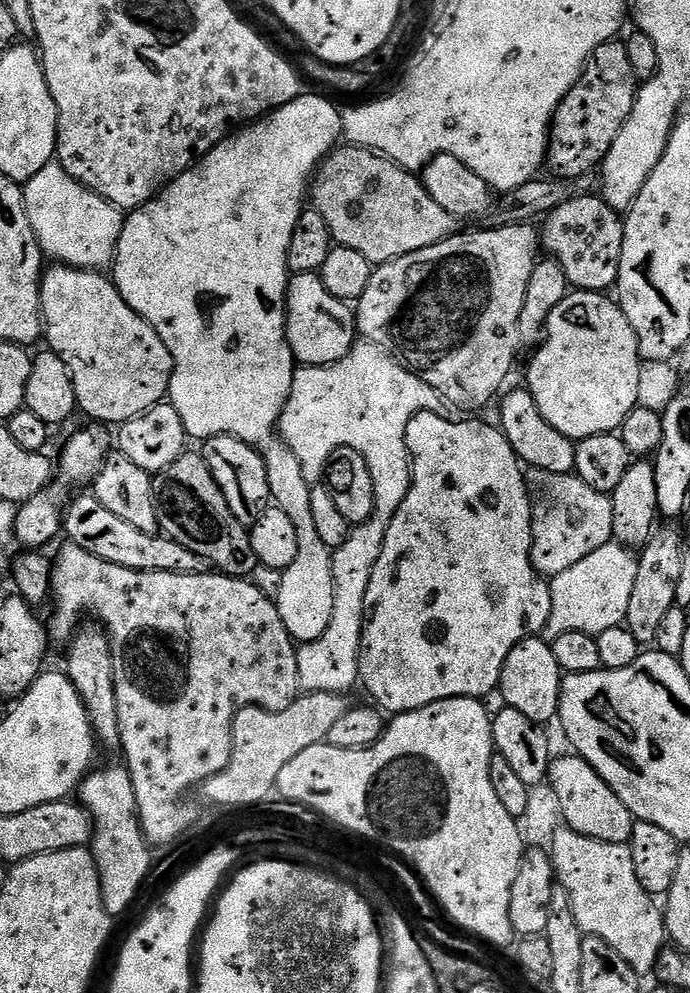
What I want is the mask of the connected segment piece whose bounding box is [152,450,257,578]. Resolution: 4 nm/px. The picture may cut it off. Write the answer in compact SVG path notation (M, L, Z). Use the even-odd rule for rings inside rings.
M185 450L179 458L174 462L170 462L170 466L166 466L166 470L155 473L152 477L152 489L154 490L154 498L156 499L156 513L158 514L158 522L160 523L160 532L163 535L170 537L174 542L178 542L178 546L186 546L186 550L198 554L198 558L202 558L205 565L211 566L221 576L238 576L241 578L248 578L250 576L251 572L257 566L257 562L256 555L252 549L252 537L249 529L242 522L238 522L238 518L234 518L230 506L226 506L226 498L222 494L222 490L218 490L218 482L214 482L214 474L210 474L210 466L206 466L204 457L199 451L192 452L192 450Z

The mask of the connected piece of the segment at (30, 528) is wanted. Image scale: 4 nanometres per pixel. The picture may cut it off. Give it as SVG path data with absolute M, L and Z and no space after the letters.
M92 422L87 425L89 428L80 428L68 441L64 444L64 453L60 456L60 464L58 460L58 475L53 479L47 488L43 488L38 494L34 494L34 498L30 498L26 503L18 506L18 512L15 520L14 537L18 544L22 544L22 548L26 550L40 550L44 545L51 542L52 538L60 536L63 529L63 513L66 505L69 503L70 495L68 491L71 488L80 488L83 484L91 485L96 479L96 475L100 473L104 465L104 459L110 455L114 448L114 440L108 437L109 429L99 422Z

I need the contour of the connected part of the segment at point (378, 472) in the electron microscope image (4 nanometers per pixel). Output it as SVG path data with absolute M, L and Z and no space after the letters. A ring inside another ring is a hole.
M352 347L346 354L346 358L342 358L333 364L323 364L322 366L300 366L297 367L294 374L294 382L290 390L290 398L286 402L286 406L280 415L280 423L278 425L278 435L284 444L292 453L294 458L298 458L298 462L302 466L302 474L306 478L306 482L313 486L319 485L322 480L322 473L327 469L328 460L334 454L334 450L339 448L349 448L358 454L362 454L362 458L366 458L368 469L370 470L370 478L374 482L374 510L372 516L365 524L357 524L349 531L348 540L342 542L340 548L335 549L332 554L332 573L334 574L334 612L330 614L330 626L326 626L326 632L322 634L322 638L318 638L309 644L299 645L296 649L296 661L298 662L298 678L300 686L304 692L338 692L341 694L351 693L352 687L357 687L360 679L360 635L364 629L364 607L366 606L366 590L370 590L370 574L374 574L374 566L378 562L378 554L382 554L382 542L386 538L386 530L390 526L390 522L394 518L394 514L398 514L398 506L402 506L402 502L406 498L406 494L410 490L410 482L412 481L412 464L408 460L408 451L406 450L406 442L404 435L406 434L406 426L410 422L410 418L414 418L414 414L419 412L433 412L439 416L445 415L446 405L444 400L430 386L426 386L426 382L422 382L420 376L415 376L412 371L404 367L402 364L396 363L391 355L380 354L380 357L375 360L372 356L360 356L359 347Z

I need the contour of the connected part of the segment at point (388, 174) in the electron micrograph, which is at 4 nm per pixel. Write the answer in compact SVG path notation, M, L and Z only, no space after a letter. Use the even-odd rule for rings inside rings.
M340 146L329 152L321 160L319 168L316 169L310 181L310 204L311 207L318 210L318 214L322 214L322 218L326 218L326 226L330 226L332 239L339 247L358 250L358 254L362 254L362 258L366 258L373 266L388 264L391 260L402 258L414 250L422 250L426 246L434 246L446 239L447 236L456 235L458 231L456 217L446 214L446 210L442 210L442 206L438 206L438 202L434 202L434 198L430 198L430 194L424 188L424 181L419 175L409 172L407 168L400 168L392 160L389 160L387 156L380 155L379 152L369 152L367 148Z

